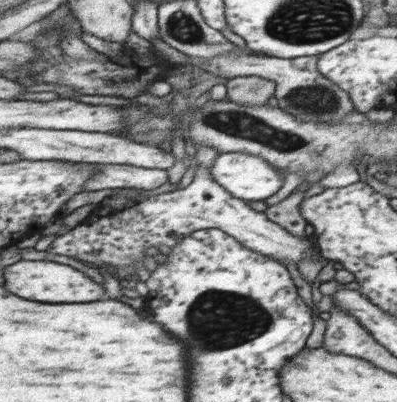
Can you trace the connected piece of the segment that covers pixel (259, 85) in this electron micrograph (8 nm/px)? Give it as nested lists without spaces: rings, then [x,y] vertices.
[[[238,77],[227,83],[227,97],[242,104],[267,104],[275,95],[278,85],[276,81],[264,77]]]

